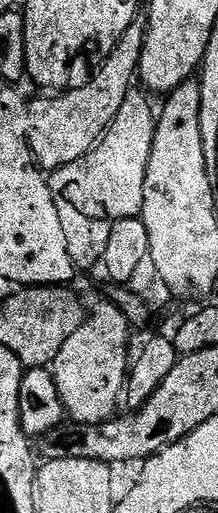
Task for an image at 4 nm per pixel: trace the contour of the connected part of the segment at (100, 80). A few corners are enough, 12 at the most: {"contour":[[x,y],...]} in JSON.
{"contour":[[136,22],[87,83],[30,101],[40,169],[88,156],[136,83]]}

